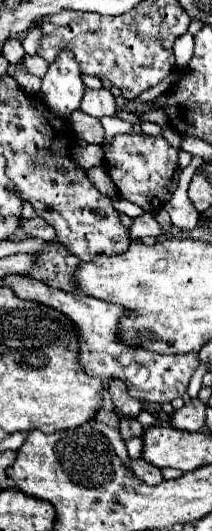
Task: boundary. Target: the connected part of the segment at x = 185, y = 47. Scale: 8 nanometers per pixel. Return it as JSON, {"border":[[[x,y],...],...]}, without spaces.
{"border":[[[185,33],[175,41],[175,61],[177,69],[185,69],[189,59],[193,57],[193,35]]]}

